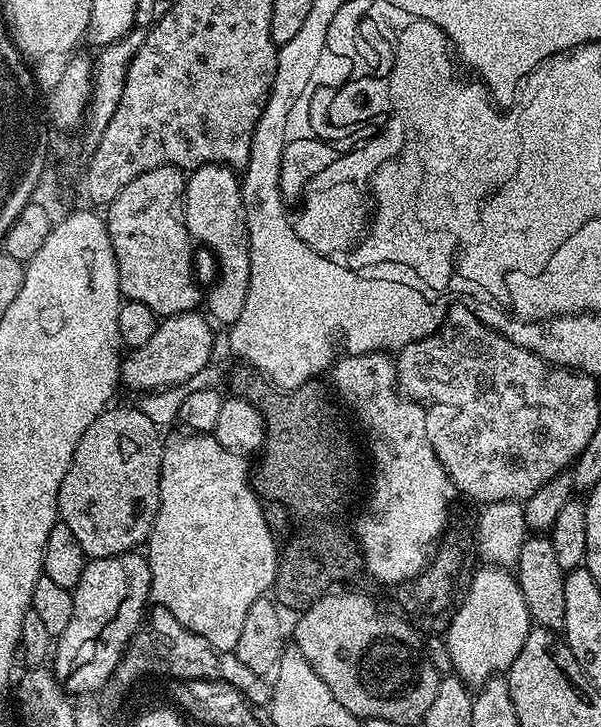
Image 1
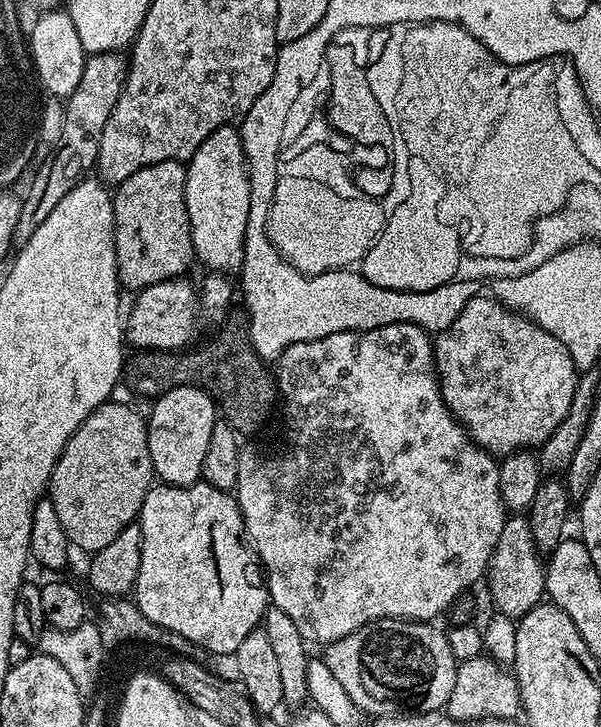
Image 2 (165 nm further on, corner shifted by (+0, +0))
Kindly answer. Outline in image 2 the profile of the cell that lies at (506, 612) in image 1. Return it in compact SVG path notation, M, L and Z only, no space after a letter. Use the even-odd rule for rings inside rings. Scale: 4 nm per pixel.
M512 514L502 526L502 534L498 534L498 546L488 563L486 585L492 600L496 603L495 611L502 616L519 618L526 615L535 604L545 599L544 569L541 553L536 550L534 534L528 524L527 515Z

